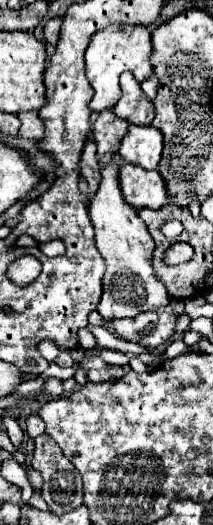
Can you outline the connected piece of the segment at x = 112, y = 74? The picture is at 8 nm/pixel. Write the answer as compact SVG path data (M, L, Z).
M109 25L109 29L97 33L93 41L89 43L85 51L85 69L89 85L93 87L93 99L89 103L89 109L99 113L103 109L113 109L119 101L121 89L119 89L119 75L125 71L131 71L135 81L141 83L147 77L151 77L151 33L145 25Z

